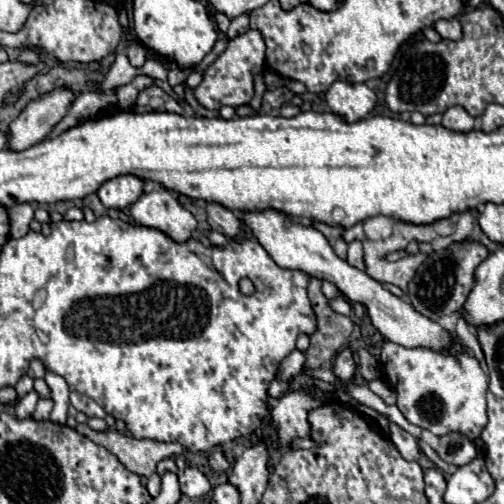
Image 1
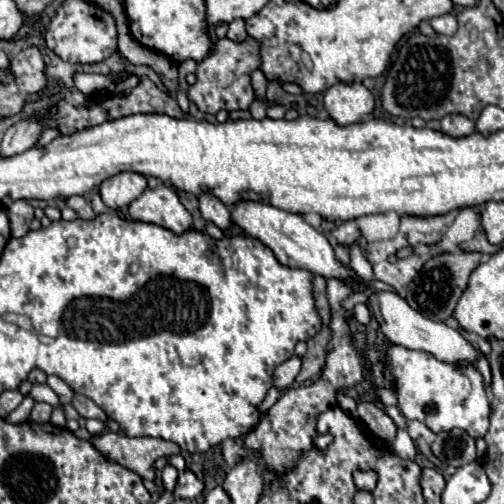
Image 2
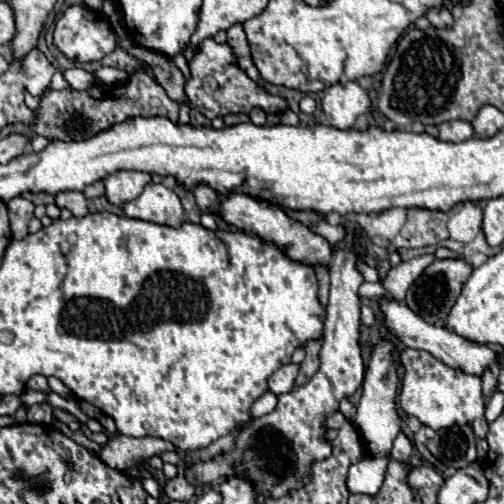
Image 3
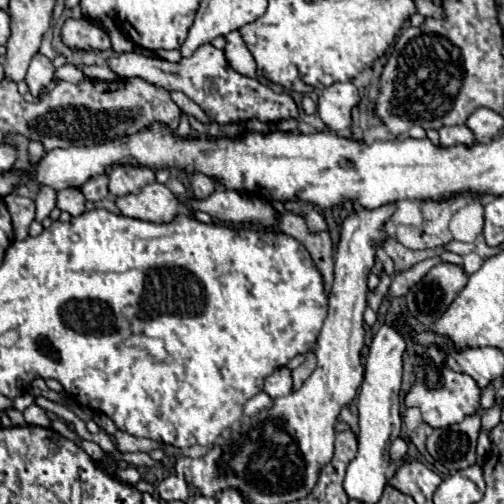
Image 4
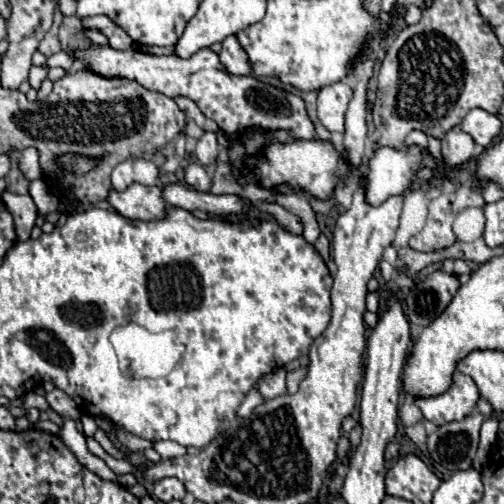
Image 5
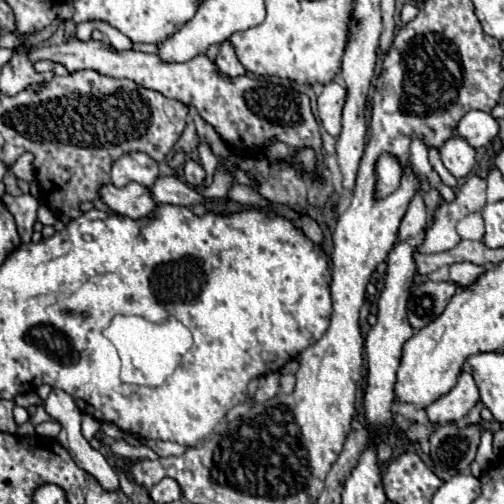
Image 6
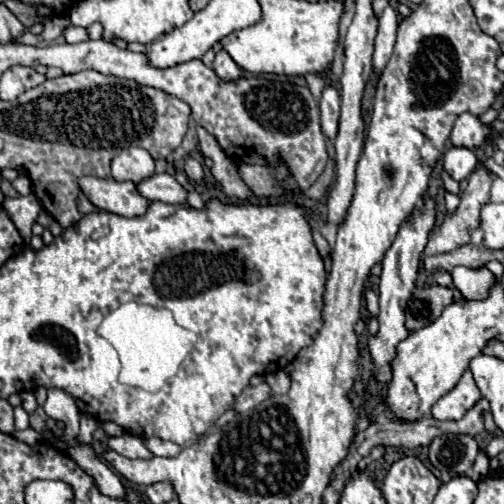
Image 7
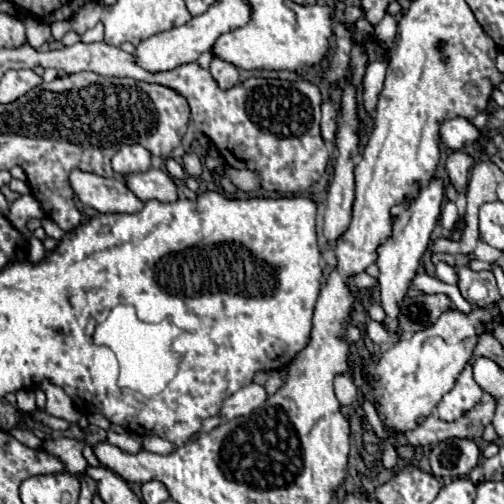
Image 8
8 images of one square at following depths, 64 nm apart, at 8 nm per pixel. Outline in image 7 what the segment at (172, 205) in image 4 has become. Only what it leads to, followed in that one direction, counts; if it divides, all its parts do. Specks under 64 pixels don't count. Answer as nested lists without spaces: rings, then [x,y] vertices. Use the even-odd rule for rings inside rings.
[[[112,178],[80,180],[84,196],[98,208],[120,216],[142,216],[150,202],[136,190],[134,182],[116,182]]]

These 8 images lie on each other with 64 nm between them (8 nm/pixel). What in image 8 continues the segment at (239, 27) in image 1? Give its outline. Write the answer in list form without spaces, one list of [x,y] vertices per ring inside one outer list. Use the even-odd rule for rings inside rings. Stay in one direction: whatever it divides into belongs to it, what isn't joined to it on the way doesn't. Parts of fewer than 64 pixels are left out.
[[[214,58],[210,64],[210,72],[214,80],[220,84],[220,88],[232,88],[238,82],[238,68],[222,58]]]

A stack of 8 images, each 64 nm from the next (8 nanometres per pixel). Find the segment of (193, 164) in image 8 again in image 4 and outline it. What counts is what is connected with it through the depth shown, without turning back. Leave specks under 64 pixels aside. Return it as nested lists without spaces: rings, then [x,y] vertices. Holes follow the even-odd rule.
[[[192,174],[190,176],[190,186],[192,186],[192,194],[194,194],[196,200],[204,200],[204,198],[208,198],[216,190],[214,180],[210,180],[204,174]]]

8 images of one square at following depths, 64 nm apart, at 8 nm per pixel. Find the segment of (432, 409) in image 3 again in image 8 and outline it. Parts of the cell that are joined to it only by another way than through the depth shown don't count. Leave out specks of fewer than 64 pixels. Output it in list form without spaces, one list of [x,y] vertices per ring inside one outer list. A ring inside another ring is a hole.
[[[464,368],[462,374],[456,380],[456,386],[438,402],[436,406],[436,414],[440,420],[446,422],[454,422],[458,420],[464,412],[468,412],[470,408],[474,408],[480,398],[482,398],[482,388],[474,382],[472,378],[472,368]]]

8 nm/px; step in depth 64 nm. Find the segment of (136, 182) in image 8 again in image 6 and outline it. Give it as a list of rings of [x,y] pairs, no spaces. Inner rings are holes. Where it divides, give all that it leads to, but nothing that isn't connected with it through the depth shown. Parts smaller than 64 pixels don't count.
[[[176,176],[158,178],[150,190],[152,190],[152,196],[158,204],[174,204],[174,206],[192,208],[196,204],[206,202],[206,198],[198,190],[190,188],[186,182],[178,180]]]

